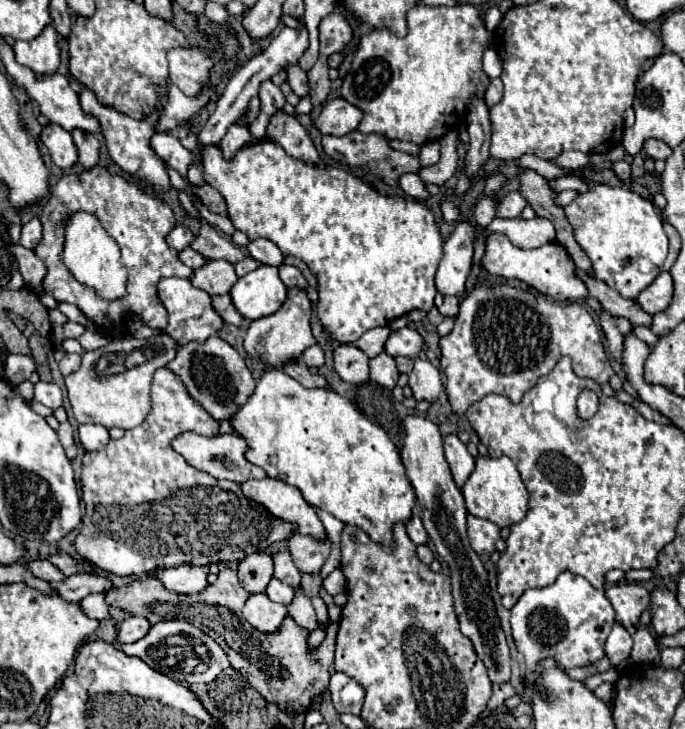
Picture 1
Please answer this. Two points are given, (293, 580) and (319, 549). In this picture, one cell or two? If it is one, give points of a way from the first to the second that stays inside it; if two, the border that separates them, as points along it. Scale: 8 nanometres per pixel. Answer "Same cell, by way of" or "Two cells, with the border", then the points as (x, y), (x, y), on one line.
Two cells, with the border (288, 549), (288, 551), (292, 554), (292, 559), (295, 561), (296, 567), (299, 568), (299, 570), (303, 574)

